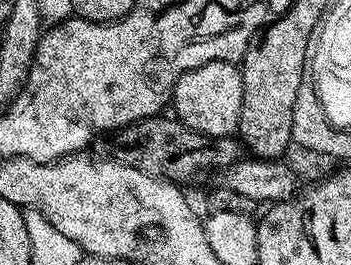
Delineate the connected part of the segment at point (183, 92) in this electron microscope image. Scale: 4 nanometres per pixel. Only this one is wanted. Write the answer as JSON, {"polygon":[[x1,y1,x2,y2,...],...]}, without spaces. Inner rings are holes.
{"polygon":[[209,61,200,67,188,70,174,85,172,94,172,109,177,120,194,133,203,133,206,137,229,137,237,134,240,107,244,99,244,83,242,70,233,61]]}

